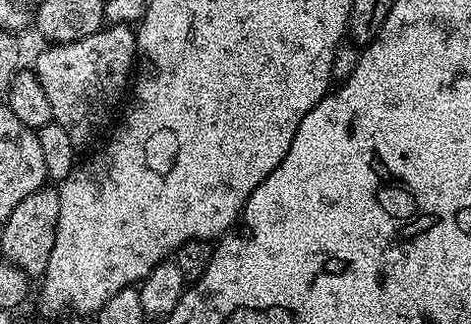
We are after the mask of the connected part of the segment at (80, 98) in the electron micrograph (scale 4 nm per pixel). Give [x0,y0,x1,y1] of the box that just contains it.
[33,23,137,147]

